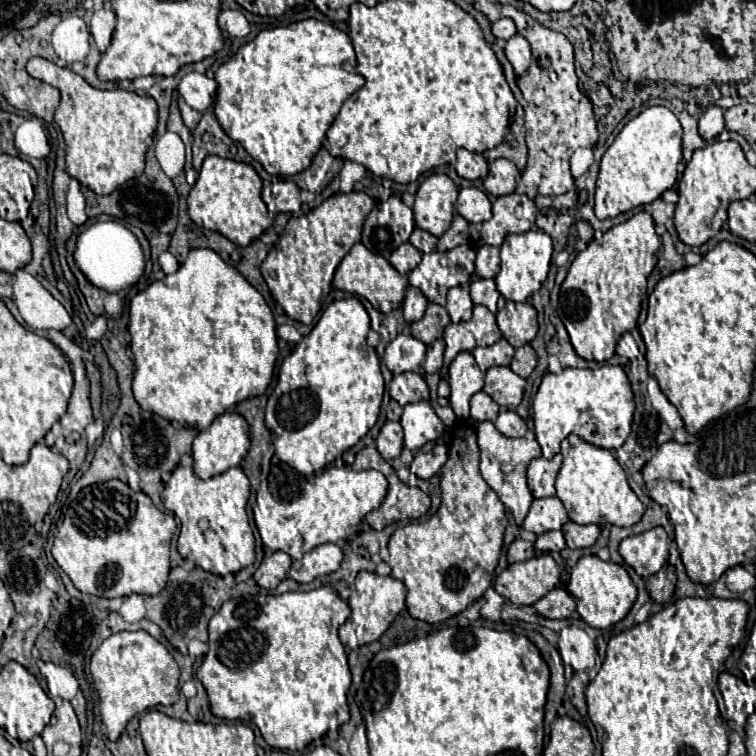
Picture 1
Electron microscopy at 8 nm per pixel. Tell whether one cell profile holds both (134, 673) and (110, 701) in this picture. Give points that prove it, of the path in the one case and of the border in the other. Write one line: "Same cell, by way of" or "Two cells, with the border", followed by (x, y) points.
Same cell, by way of (117, 684)

